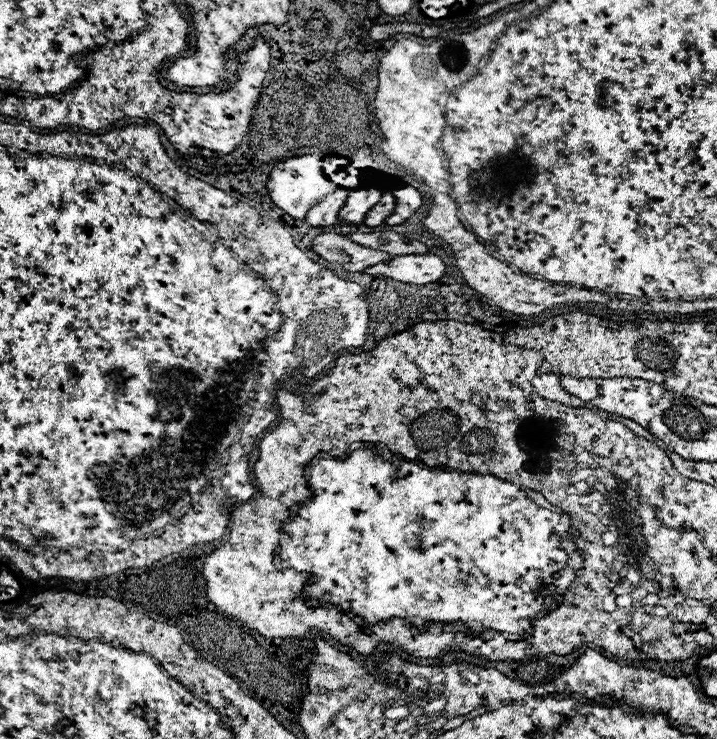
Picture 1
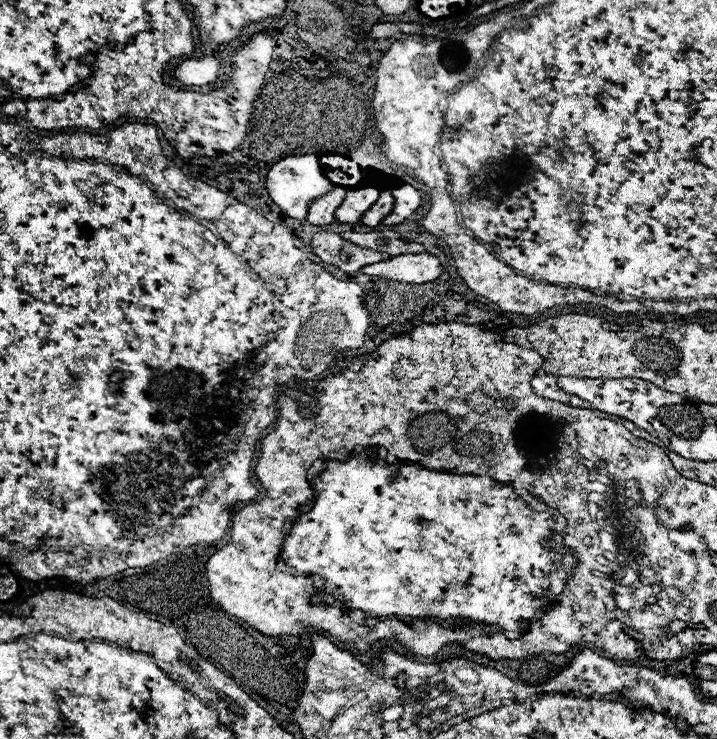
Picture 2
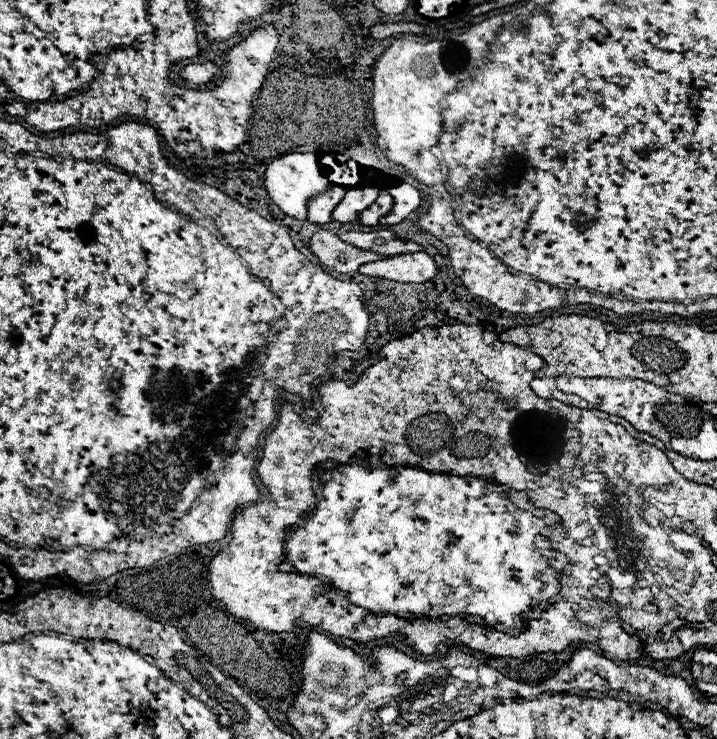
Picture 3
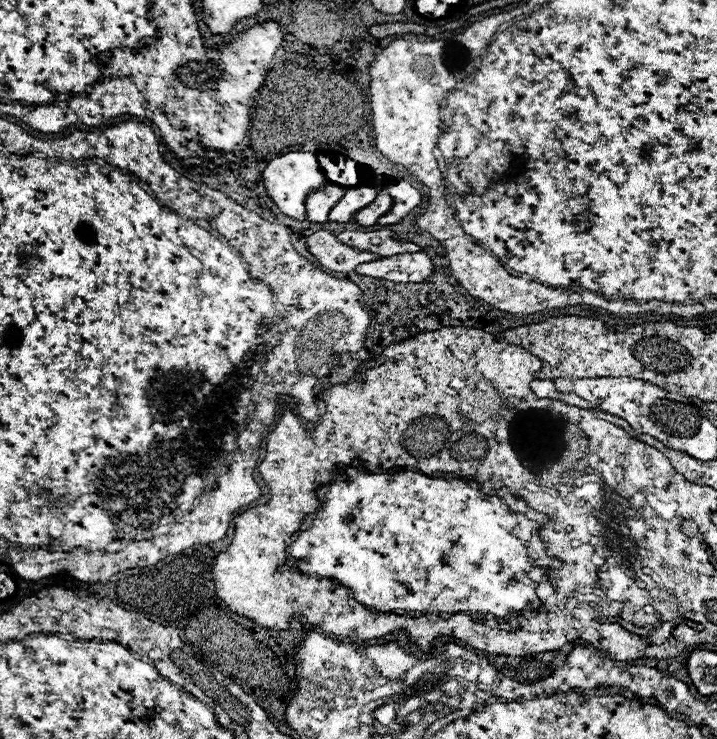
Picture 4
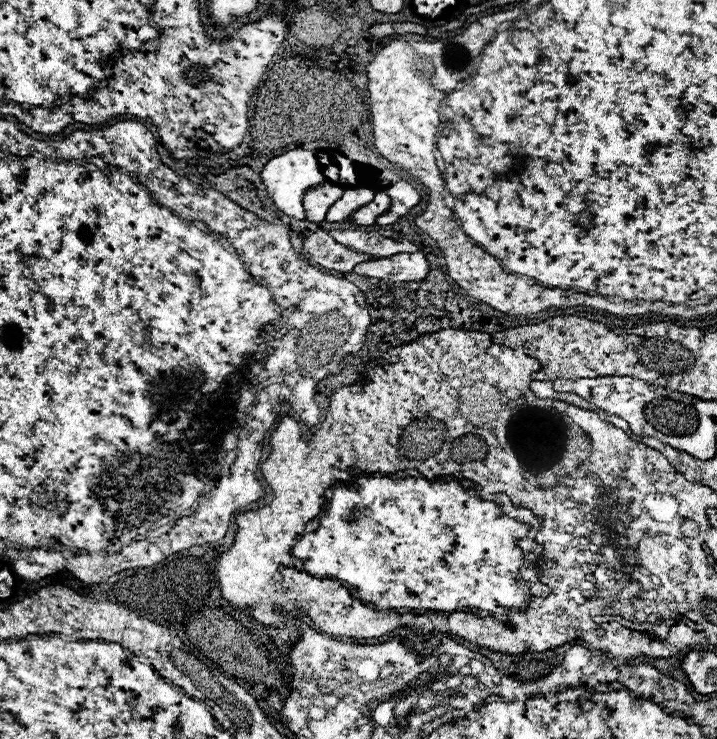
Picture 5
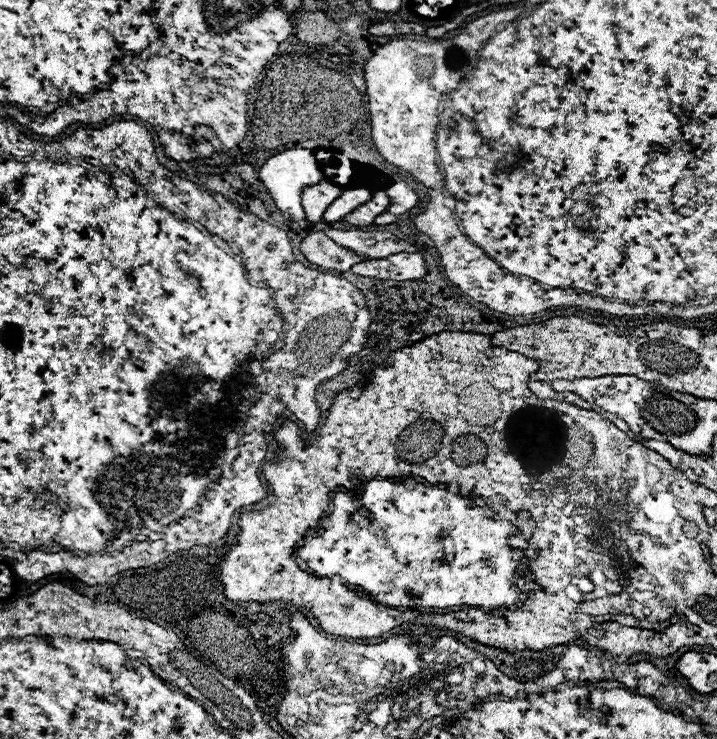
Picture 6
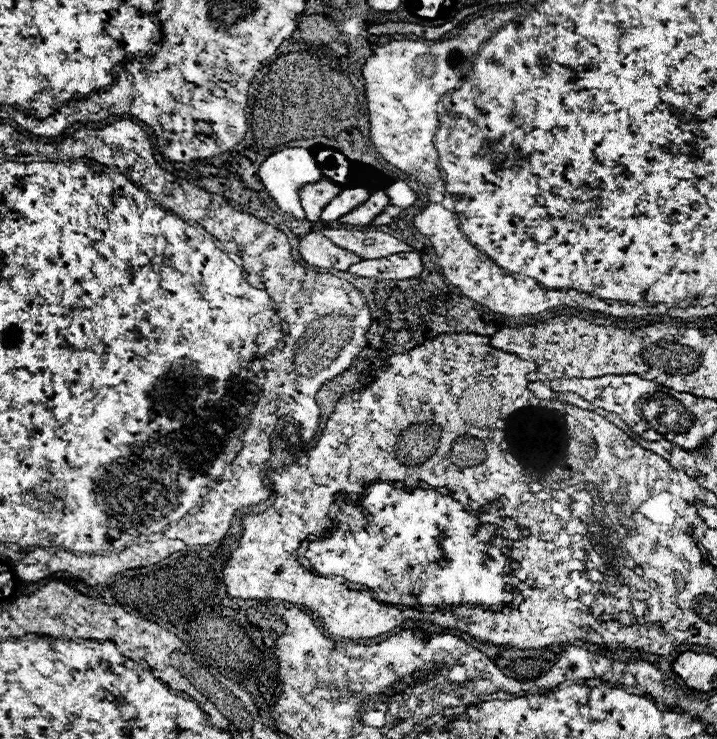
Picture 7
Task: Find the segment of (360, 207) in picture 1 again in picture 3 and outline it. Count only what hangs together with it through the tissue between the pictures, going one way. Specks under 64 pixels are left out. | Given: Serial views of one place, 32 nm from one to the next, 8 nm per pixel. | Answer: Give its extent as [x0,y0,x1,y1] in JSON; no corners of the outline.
[332,186,378,224]

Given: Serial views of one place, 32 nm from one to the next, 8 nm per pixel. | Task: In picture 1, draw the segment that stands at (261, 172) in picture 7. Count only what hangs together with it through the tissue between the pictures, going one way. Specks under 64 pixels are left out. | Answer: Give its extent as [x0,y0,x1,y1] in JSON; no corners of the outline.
[266,154,334,220]

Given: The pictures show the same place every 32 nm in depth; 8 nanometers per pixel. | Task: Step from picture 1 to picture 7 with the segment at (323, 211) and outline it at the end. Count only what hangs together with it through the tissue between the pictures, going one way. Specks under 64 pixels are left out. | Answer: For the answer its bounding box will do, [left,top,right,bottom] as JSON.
[300,178,340,222]

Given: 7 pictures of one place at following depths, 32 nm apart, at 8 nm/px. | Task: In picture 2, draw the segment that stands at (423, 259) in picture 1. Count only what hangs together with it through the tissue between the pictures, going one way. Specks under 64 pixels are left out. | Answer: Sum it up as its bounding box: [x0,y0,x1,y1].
[360,252,442,284]

